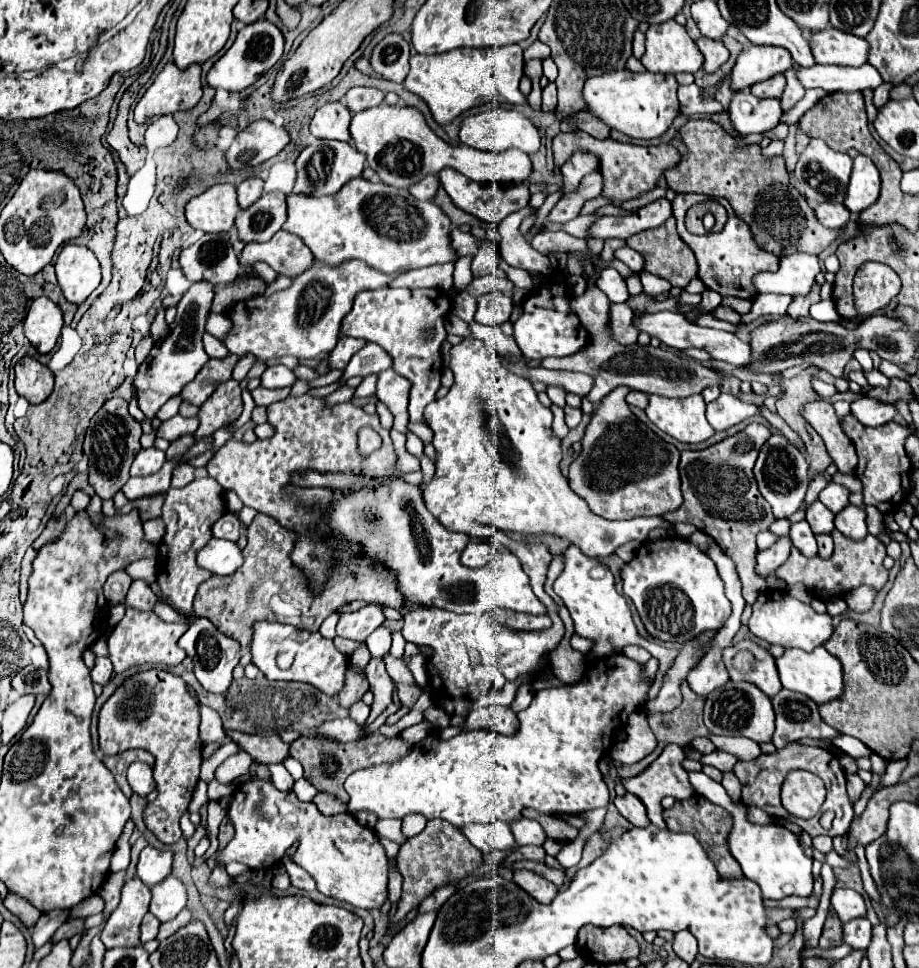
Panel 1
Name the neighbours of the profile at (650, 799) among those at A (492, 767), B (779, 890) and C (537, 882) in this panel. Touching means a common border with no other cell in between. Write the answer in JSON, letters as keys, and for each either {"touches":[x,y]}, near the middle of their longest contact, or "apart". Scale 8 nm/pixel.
{"A":"apart","B":{"touches":[691,784]},"C":"apart"}

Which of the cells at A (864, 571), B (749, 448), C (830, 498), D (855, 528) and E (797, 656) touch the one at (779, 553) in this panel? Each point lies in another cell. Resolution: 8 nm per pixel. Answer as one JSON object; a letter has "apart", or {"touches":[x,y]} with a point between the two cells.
{"A":{"touches":[784,561]},"B":{"touches":[754,566]},"C":"apart","D":"apart","E":"apart"}

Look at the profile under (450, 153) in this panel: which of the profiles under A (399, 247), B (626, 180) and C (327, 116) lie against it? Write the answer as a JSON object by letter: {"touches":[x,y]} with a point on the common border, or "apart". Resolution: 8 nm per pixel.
{"A":{"touches":[392,186]},"B":"apart","C":{"touches":[349,129]}}

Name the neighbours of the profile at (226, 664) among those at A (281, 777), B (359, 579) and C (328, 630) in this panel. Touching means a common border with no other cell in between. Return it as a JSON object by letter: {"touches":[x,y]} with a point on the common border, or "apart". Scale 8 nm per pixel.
{"A":"apart","B":{"touches":[220,630]},"C":"apart"}

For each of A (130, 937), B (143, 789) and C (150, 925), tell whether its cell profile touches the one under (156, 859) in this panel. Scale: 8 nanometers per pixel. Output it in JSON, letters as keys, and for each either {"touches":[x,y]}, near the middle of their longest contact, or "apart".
{"A":{"touches":[142,881]},"B":"apart","C":"apart"}

